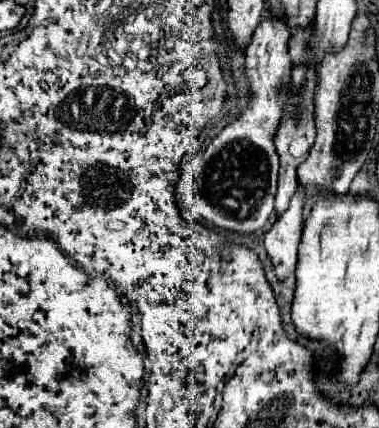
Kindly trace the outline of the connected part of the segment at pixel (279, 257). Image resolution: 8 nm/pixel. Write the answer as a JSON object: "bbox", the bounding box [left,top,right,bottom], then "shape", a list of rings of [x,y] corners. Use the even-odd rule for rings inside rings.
{"bbox":[264,184,306,280],"shape":[[[298,184],[298,190],[290,198],[288,210],[276,218],[274,226],[264,236],[264,246],[276,268],[278,280],[286,280],[296,266],[296,252],[304,222],[304,200],[306,200],[306,186]]]}

